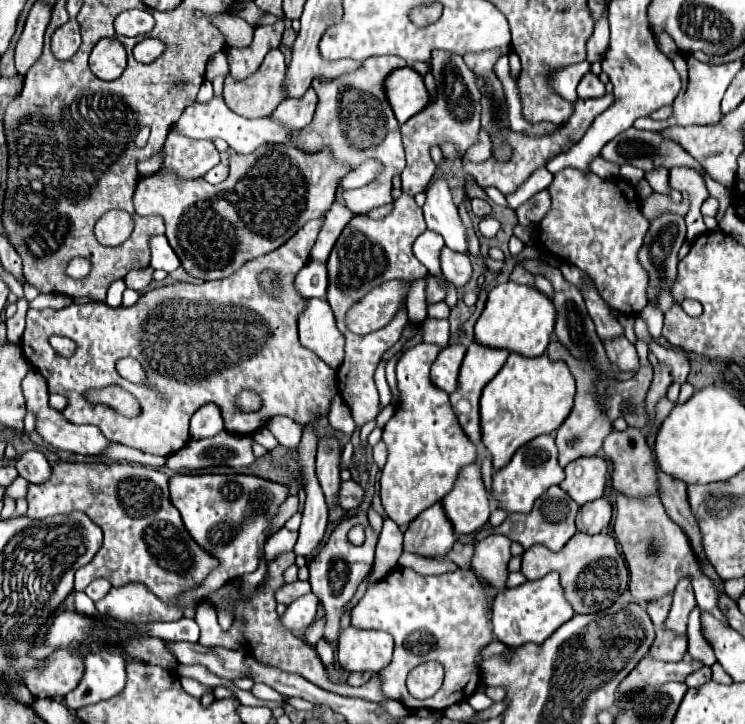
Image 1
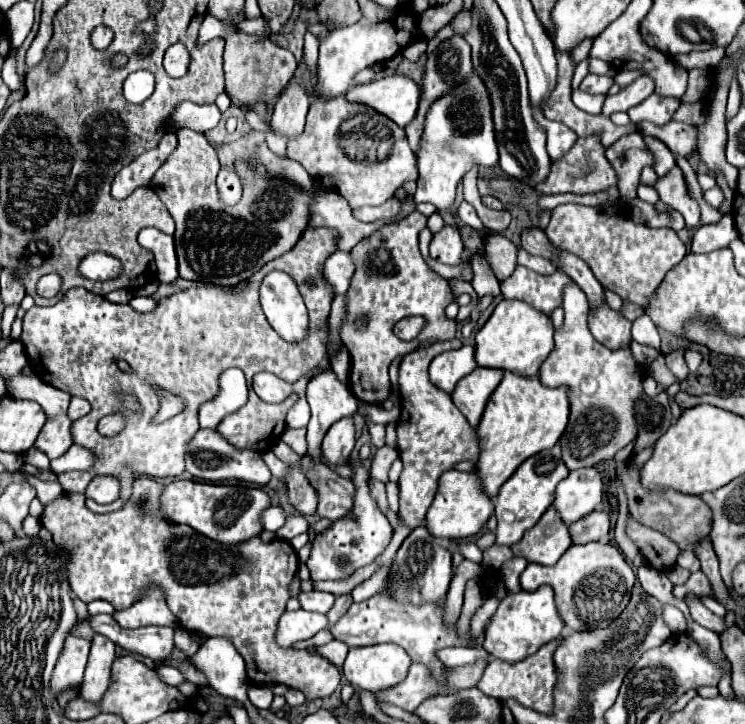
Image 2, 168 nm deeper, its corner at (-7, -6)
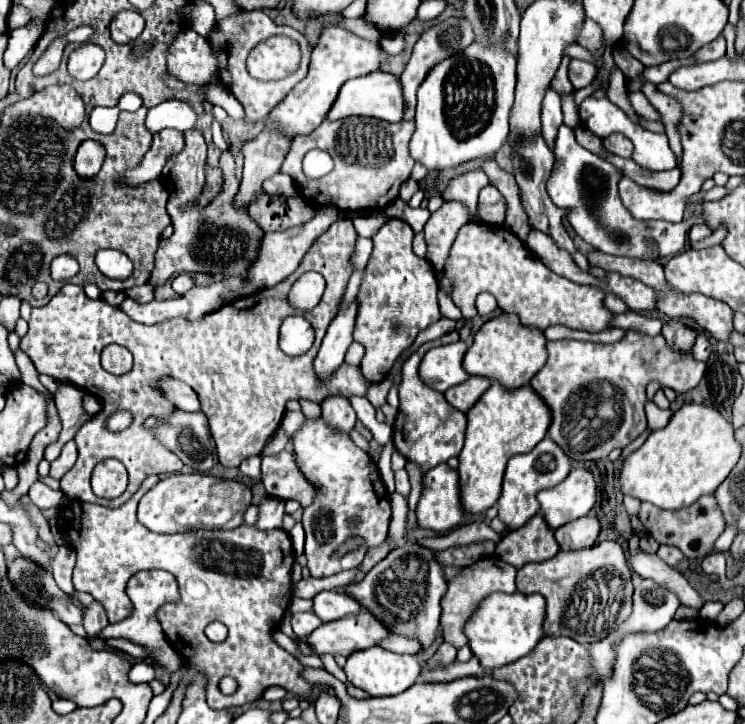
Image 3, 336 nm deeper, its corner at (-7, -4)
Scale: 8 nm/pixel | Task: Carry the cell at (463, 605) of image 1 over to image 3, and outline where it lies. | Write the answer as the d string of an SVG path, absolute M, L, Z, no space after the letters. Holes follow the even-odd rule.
M362 608L358 614L344 616L334 622L326 622L308 636L308 644L316 654L342 654L376 646L380 640L392 636L382 620L378 620L370 610Z

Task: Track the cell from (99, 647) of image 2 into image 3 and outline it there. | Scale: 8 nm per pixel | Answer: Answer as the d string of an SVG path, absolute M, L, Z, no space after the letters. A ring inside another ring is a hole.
M94 602L92 606L88 606L86 616L84 616L84 628L86 628L88 636L96 638L106 626L108 626L108 618L106 618L106 612L100 606L100 602Z

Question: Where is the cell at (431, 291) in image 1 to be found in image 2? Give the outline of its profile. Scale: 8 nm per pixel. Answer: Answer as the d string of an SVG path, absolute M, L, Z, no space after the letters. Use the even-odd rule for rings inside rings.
M404 318L394 326L394 334L402 340L412 340L424 326L424 318Z

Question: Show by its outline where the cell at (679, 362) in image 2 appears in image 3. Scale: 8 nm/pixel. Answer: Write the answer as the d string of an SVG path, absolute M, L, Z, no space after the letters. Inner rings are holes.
M668 322L668 324L664 324L664 328L662 328L662 336L666 338L666 342L668 342L668 346L670 346L672 350L688 352L688 350L692 350L698 332L692 330L692 328L686 328L684 324Z

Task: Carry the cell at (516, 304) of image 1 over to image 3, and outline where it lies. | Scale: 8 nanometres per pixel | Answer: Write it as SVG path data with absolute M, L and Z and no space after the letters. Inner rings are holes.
M502 312L500 316L488 320L474 336L474 344L464 356L464 368L468 374L486 376L490 380L502 382L506 388L520 388L532 380L532 376L546 364L546 336L540 328L522 326L516 314Z

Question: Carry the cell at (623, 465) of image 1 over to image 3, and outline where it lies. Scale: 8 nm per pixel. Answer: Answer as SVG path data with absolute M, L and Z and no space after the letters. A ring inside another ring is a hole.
M704 496L704 498L698 498L692 506L686 506L686 508L680 508L680 510L662 510L662 508L656 508L648 502L644 502L640 506L640 512L638 512L638 518L640 522L644 524L646 532L650 536L654 536L654 540L658 544L670 544L670 546L676 546L684 552L686 558L690 560L696 560L696 558L702 558L702 556L708 556L714 548L714 542L716 538L724 532L726 524L724 524L724 518L722 518L722 512L714 500L714 496Z

